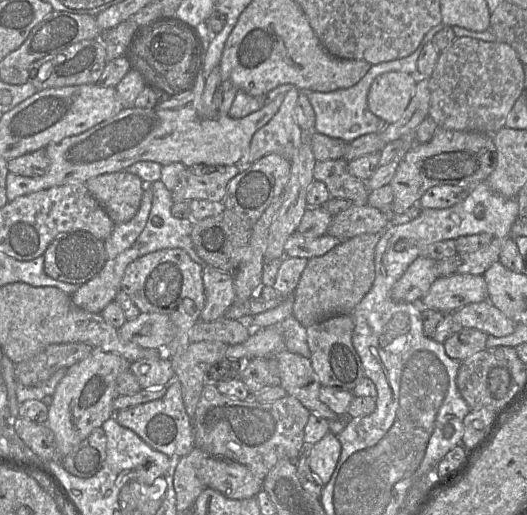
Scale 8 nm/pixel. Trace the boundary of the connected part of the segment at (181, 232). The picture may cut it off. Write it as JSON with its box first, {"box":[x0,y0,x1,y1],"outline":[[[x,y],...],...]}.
{"box":[133,180,206,269],"outline":[[[161,180],[145,184],[150,184],[152,190],[152,207],[146,225],[133,245],[140,257],[161,249],[180,248],[203,269],[206,263],[197,255],[191,239],[194,221],[171,214],[174,201],[171,191]]]}

